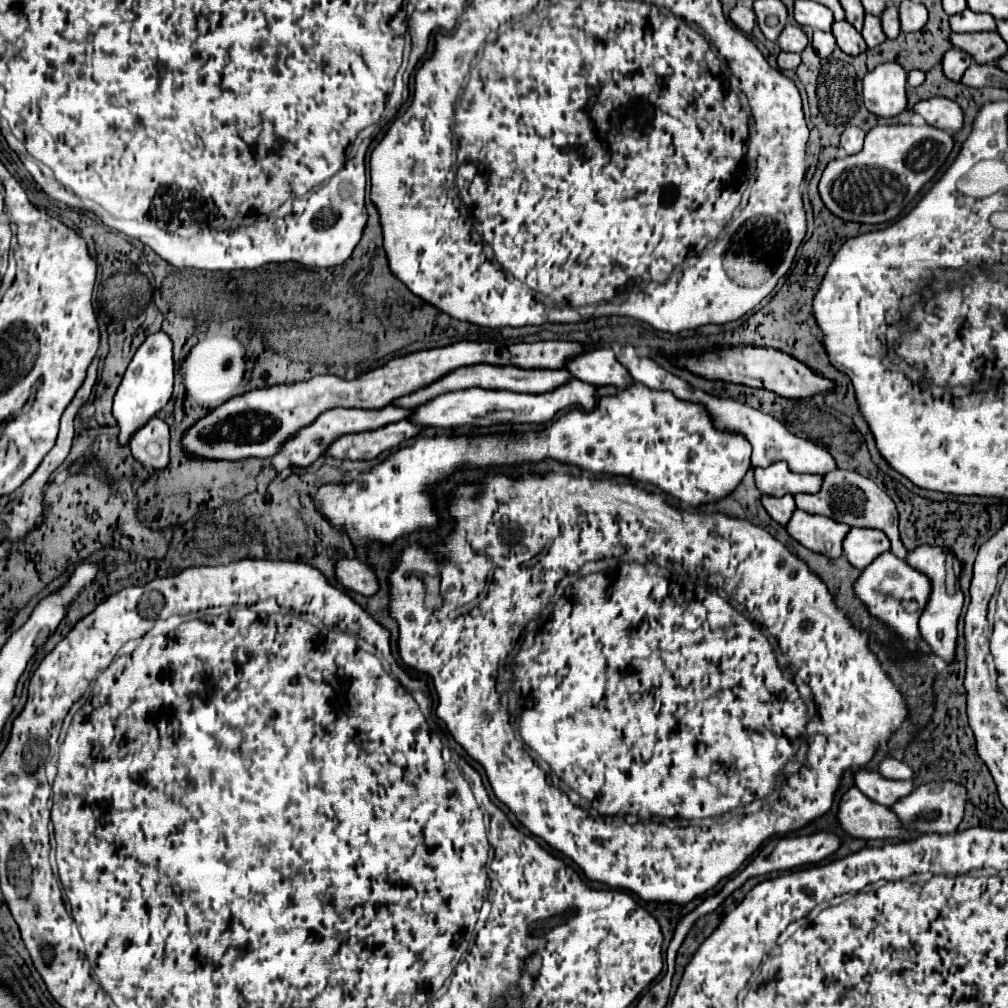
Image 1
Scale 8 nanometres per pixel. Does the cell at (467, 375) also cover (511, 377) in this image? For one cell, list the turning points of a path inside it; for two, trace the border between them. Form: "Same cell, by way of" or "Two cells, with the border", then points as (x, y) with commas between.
Same cell, by way of (490, 373)

